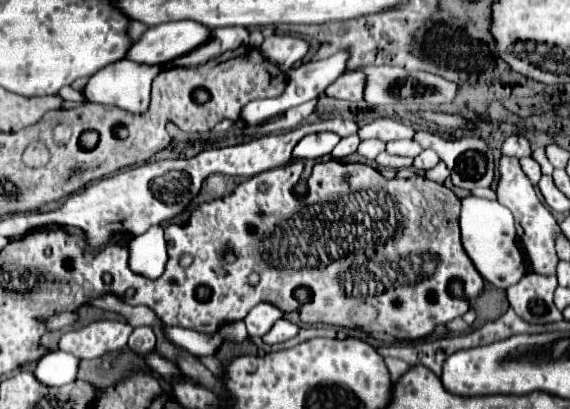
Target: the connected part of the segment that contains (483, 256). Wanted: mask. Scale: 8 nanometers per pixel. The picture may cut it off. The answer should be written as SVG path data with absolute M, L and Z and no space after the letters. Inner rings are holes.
M467 196L461 200L461 244L475 264L477 272L491 282L497 288L507 288L519 282L525 274L525 262L523 254L517 248L517 234L513 226L513 214L501 206L497 200L487 200L487 198L475 198Z

